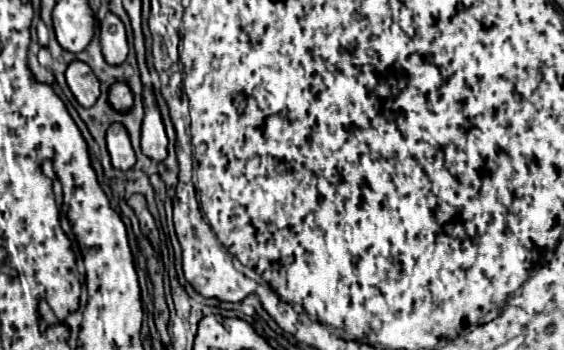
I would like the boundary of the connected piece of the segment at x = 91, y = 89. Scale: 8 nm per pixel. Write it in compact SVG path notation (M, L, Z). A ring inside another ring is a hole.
M72 61L68 65L66 81L82 107L92 107L100 97L100 81L94 71L82 61Z

